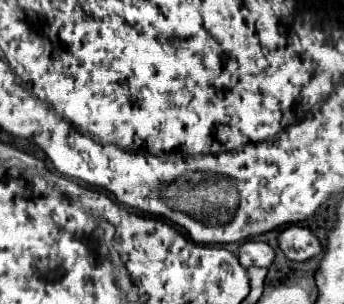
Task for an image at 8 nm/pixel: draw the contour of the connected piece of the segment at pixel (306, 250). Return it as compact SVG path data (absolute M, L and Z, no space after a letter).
M291 224L277 236L279 248L293 262L305 262L321 252L321 244L309 228Z

